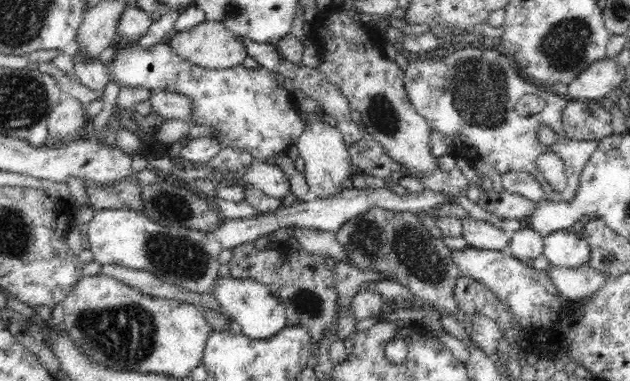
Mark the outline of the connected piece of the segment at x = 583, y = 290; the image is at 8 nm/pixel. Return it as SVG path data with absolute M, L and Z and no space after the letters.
M588 263L577 269L550 265L546 274L551 278L559 295L578 300L595 293L607 281L608 276L597 273Z

